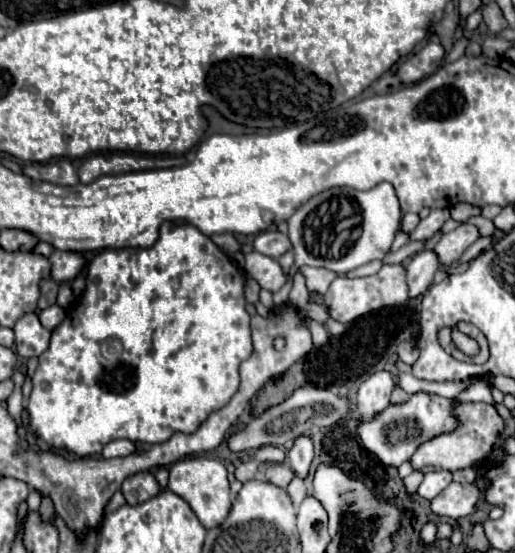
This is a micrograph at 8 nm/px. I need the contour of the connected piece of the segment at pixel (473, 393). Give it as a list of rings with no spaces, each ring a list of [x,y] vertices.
[[[473,383],[467,391],[463,391],[461,395],[457,395],[457,399],[461,403],[467,403],[467,401],[483,401],[483,403],[495,405],[495,399],[491,395],[491,385],[487,385],[487,383]]]

